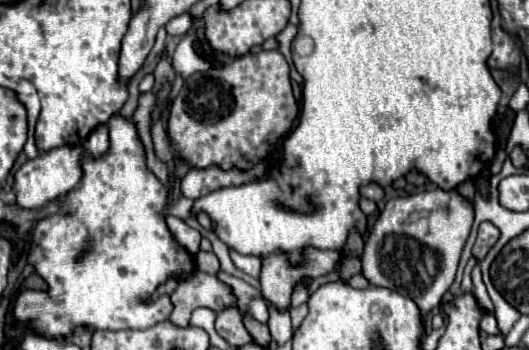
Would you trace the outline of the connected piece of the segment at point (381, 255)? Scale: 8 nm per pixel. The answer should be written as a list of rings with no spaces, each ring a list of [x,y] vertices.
[[[436,188],[434,192],[388,200],[364,240],[364,278],[372,286],[390,288],[406,298],[412,298],[420,308],[422,320],[426,320],[426,314],[440,304],[442,296],[454,282],[472,218],[472,202],[466,202],[456,190],[444,192]]]

